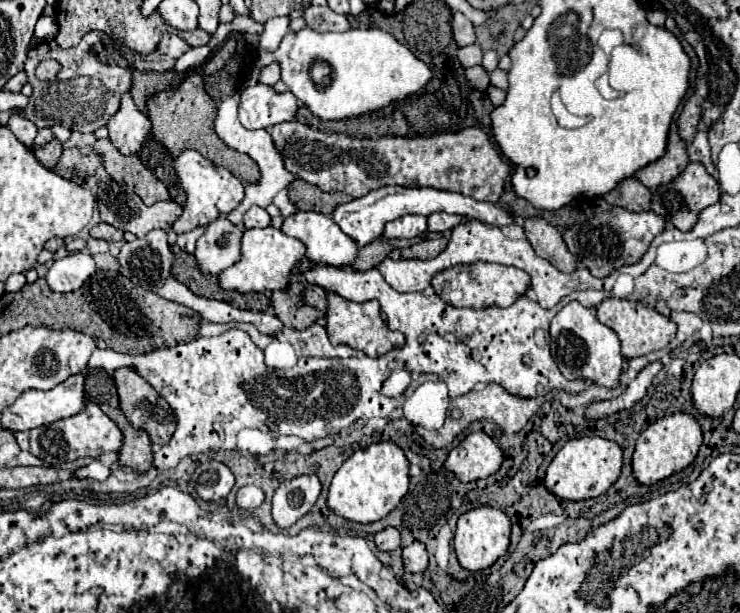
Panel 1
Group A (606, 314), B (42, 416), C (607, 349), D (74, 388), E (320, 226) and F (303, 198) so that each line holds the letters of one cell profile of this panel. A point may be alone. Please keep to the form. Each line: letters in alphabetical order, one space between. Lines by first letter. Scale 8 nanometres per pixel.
A
B D
C
E
F

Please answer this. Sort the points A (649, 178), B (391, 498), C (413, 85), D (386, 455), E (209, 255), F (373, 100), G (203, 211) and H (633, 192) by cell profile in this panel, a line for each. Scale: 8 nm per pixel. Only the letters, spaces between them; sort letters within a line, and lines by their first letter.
A
B D
C F
E
G
H

